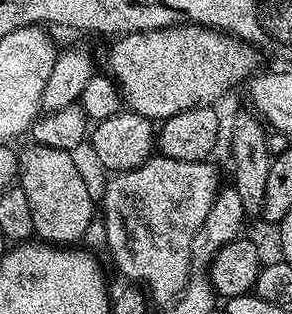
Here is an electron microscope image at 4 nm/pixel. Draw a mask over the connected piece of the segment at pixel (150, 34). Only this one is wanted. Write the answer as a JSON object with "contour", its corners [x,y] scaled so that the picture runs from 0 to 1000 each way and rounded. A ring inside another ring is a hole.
{"contour":[[[592,80],[582,92],[428,105],[384,131],[394,134],[366,169],[363,229],[387,248],[414,299],[418,331],[445,357],[510,376],[521,392],[555,392],[620,354],[692,334],[733,338],[750,328],[736,322],[757,318],[801,271],[825,271],[894,220],[890,172],[863,143],[743,92],[709,92],[699,80]]]}

